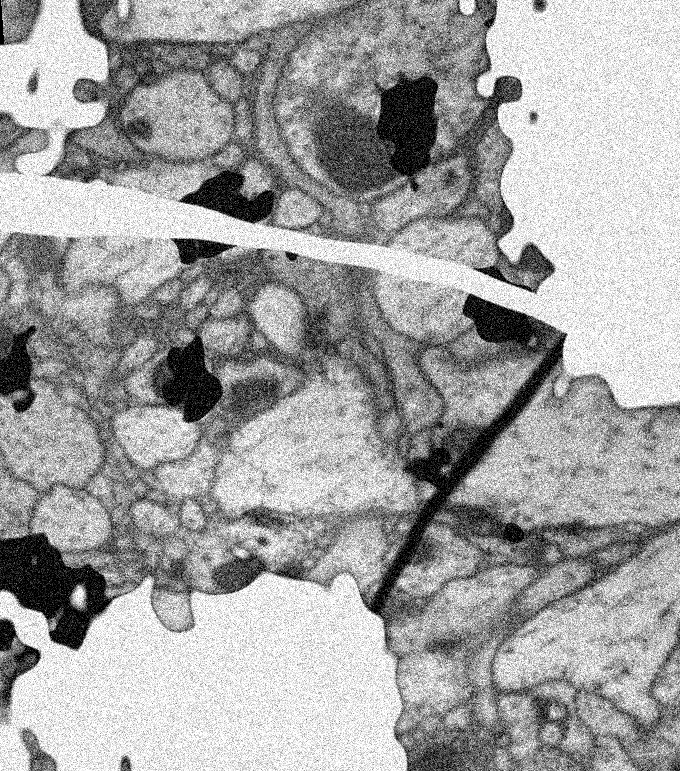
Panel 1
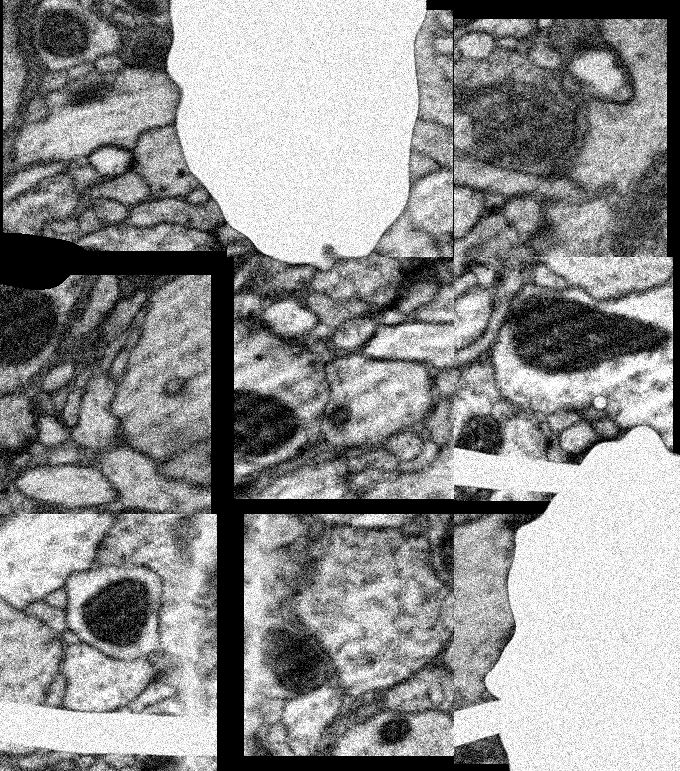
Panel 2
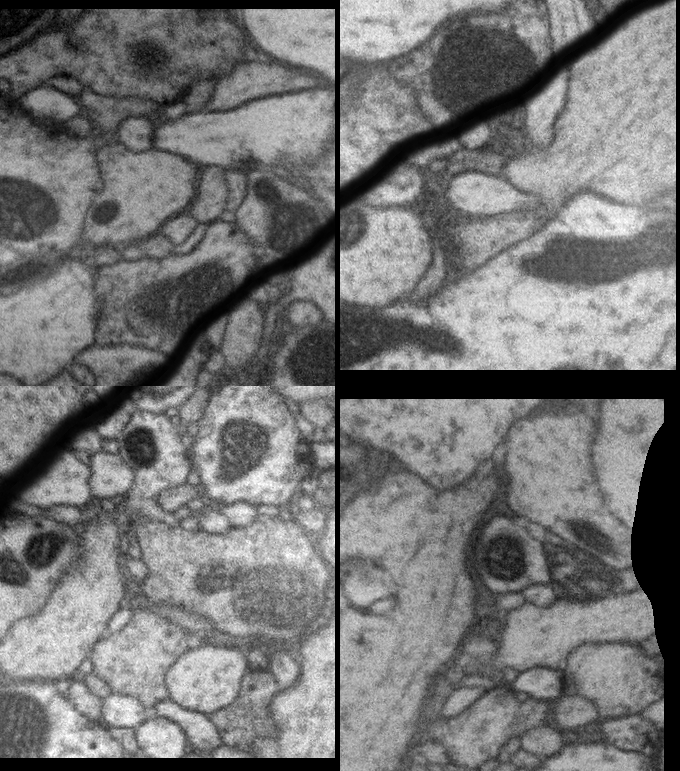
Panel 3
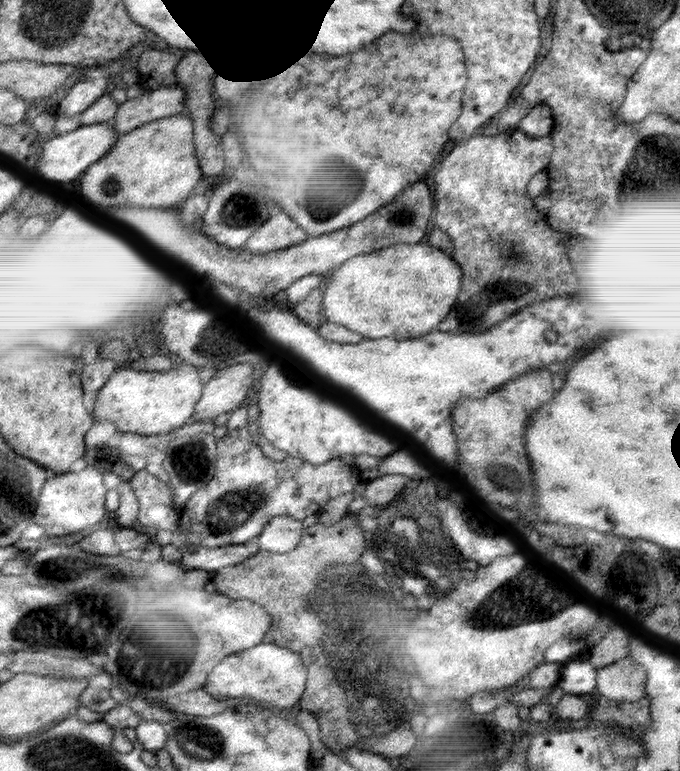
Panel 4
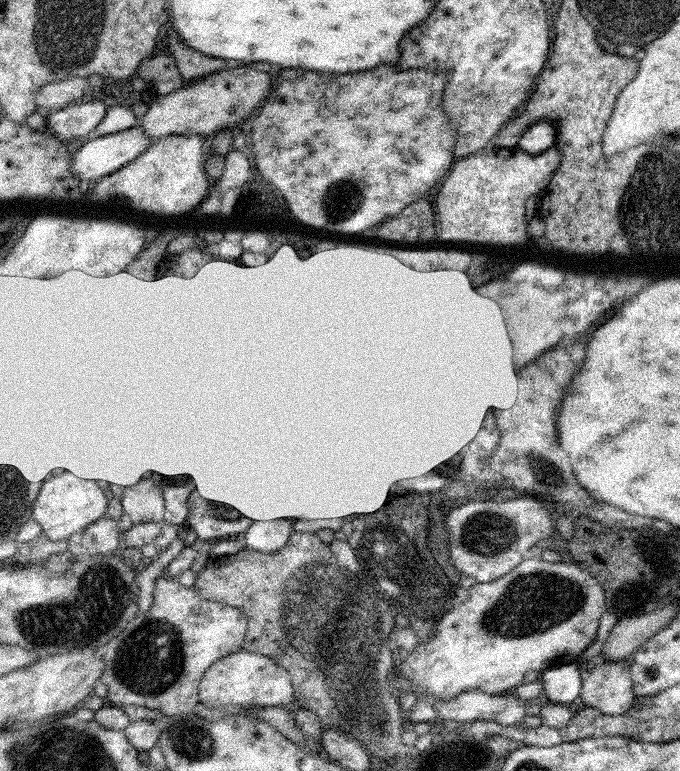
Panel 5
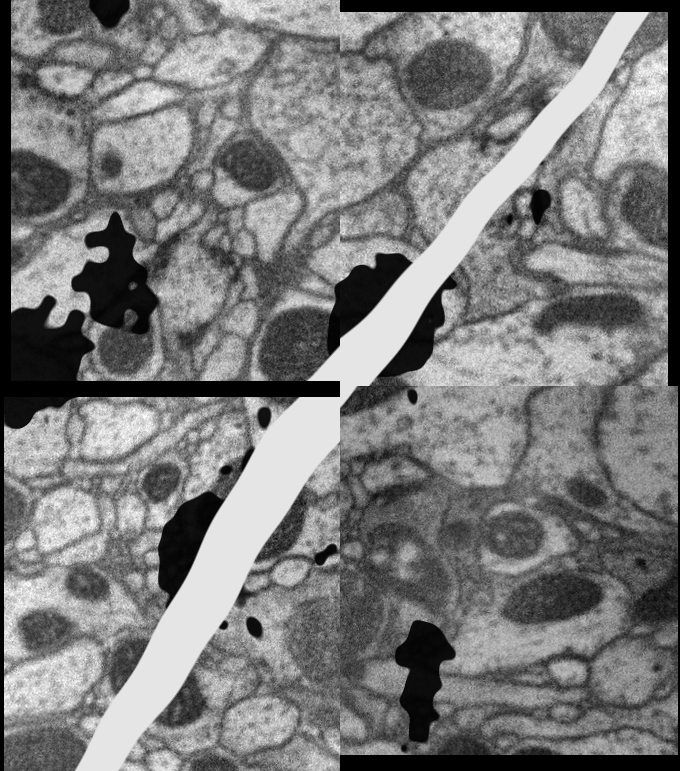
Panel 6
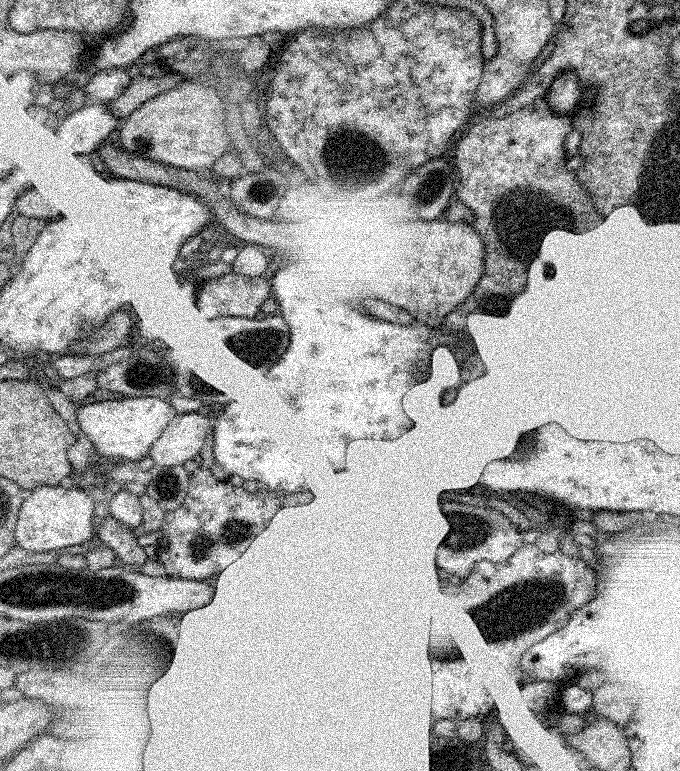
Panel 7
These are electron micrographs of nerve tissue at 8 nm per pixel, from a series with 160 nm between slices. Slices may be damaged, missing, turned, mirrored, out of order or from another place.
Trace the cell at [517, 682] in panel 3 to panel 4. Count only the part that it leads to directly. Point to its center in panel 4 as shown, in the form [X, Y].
[577, 676]

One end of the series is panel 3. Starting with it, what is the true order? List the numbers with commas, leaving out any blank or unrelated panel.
3, 2, 6, 5, 4, 7, 1

